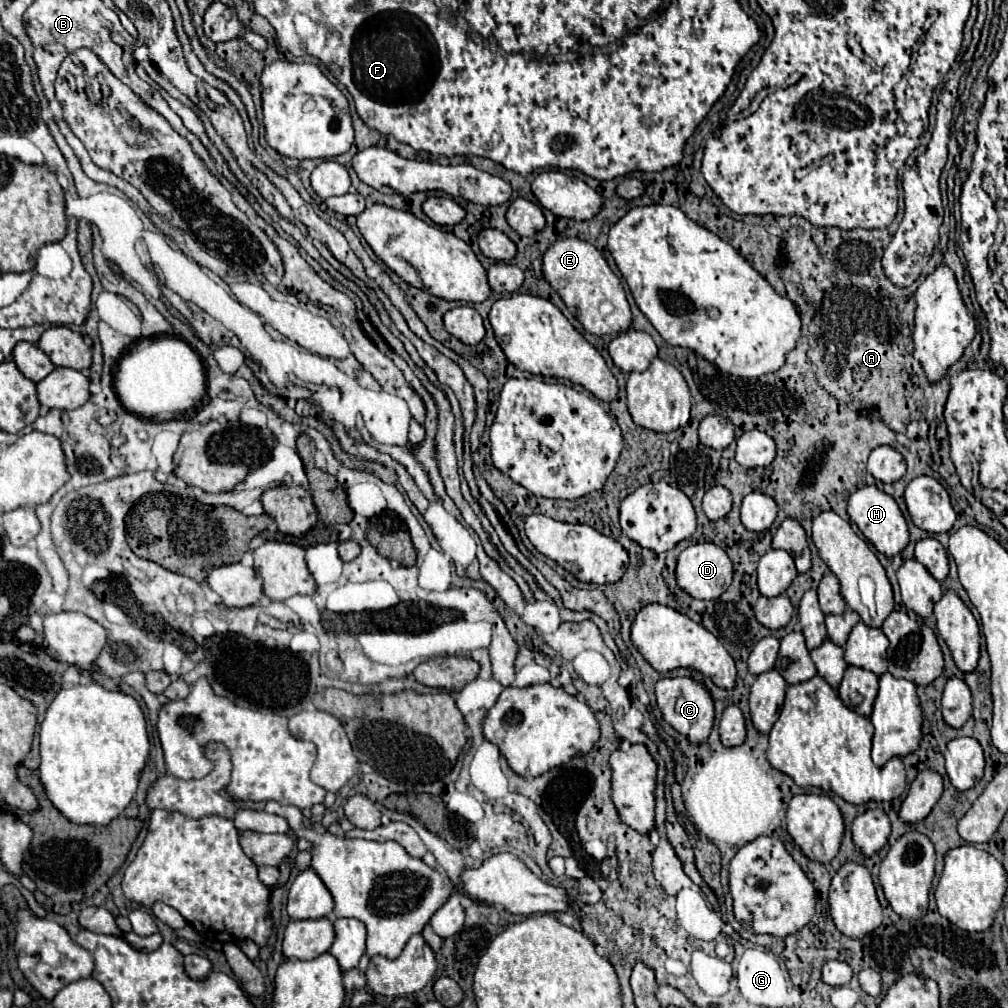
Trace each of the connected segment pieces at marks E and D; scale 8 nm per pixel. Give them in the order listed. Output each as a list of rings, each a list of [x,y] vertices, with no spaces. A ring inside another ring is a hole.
[[[576,238],[558,240],[544,254],[544,276],[590,334],[620,334],[630,328],[632,314],[622,282],[592,244]]]
[[[712,542],[688,546],[676,566],[678,586],[700,600],[718,598],[732,584],[732,574],[732,560]]]

